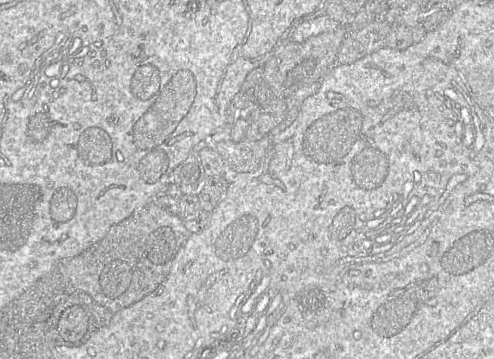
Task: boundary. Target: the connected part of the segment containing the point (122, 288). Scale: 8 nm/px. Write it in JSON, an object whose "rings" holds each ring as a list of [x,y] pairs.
{"rings":[[[150,202],[110,227],[98,243],[64,262],[72,286],[89,294],[112,313],[155,290],[170,271],[172,261],[191,233],[177,215]]]}

